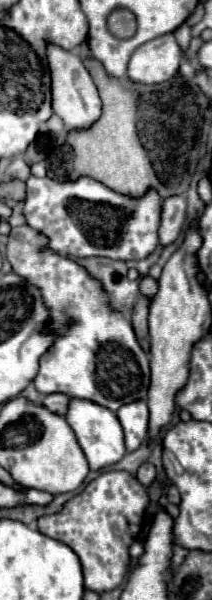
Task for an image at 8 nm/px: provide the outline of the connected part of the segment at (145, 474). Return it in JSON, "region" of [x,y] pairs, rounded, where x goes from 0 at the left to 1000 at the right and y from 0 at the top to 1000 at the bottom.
{"region":[[[675,770],[646,783],[646,800],[675,807],[675,810],[703,810],[731,797],[731,777],[712,770]]]}

